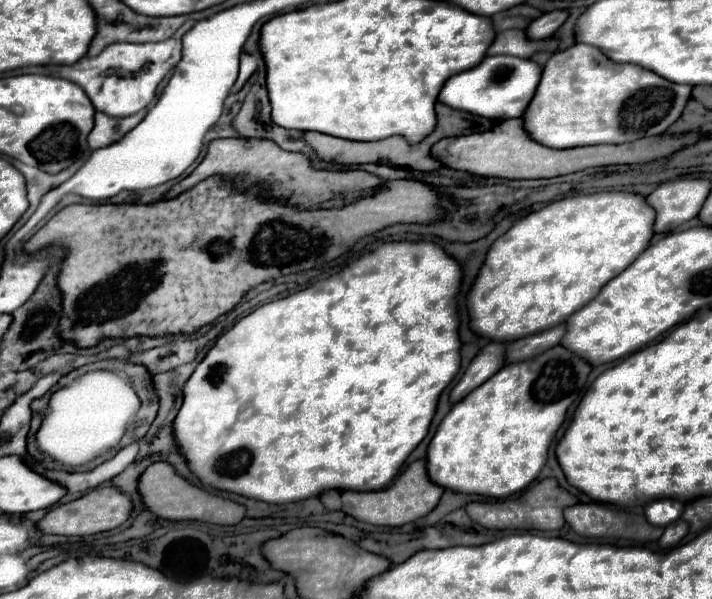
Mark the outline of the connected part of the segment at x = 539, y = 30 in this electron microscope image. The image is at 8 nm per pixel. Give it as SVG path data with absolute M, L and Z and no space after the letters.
M554 9L554 11L544 13L544 15L540 15L538 19L534 19L534 21L528 25L526 33L528 33L528 37L532 37L532 39L552 37L566 19L568 19L568 11L566 11L566 9Z

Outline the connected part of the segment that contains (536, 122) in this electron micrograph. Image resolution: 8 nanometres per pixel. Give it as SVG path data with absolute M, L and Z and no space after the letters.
M576 43L564 53L554 53L544 65L536 95L524 113L524 127L532 139L556 149L636 141L668 131L690 93L690 85L676 85L632 63L616 63L594 45Z

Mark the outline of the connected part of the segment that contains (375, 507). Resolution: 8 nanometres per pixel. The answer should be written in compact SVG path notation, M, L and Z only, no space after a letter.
M418 459L418 461L410 463L394 479L394 483L388 485L386 489L382 489L382 491L372 491L372 493L342 491L342 511L356 517L358 521L364 521L364 523L400 527L404 523L416 521L420 517L424 517L426 513L430 513L438 505L442 493L444 493L444 489L440 485L432 483L428 473L426 473L426 459Z

